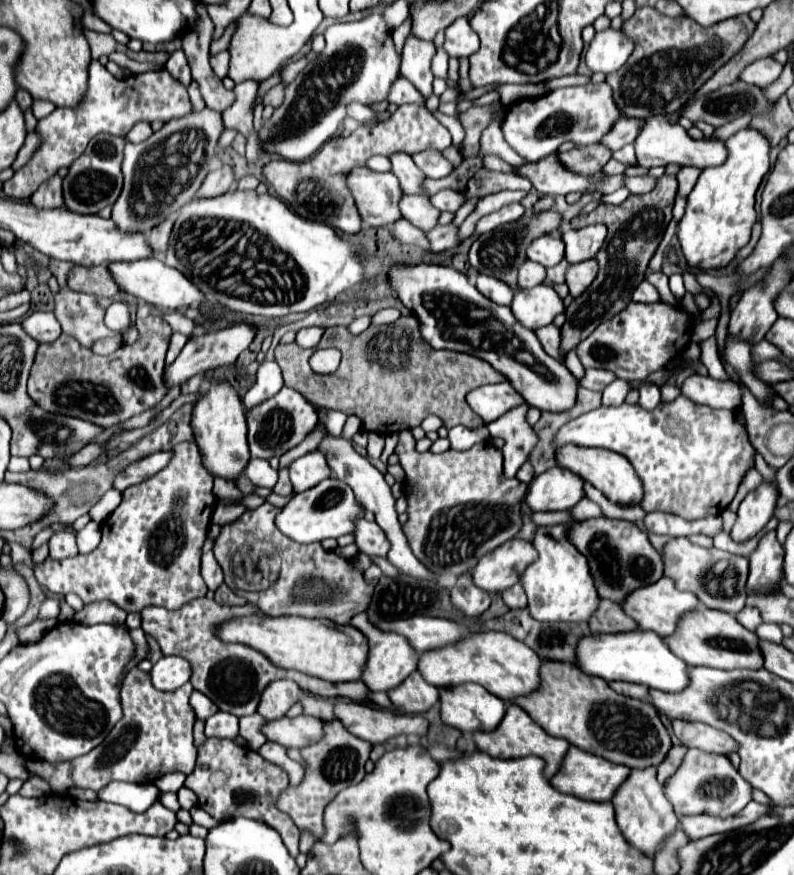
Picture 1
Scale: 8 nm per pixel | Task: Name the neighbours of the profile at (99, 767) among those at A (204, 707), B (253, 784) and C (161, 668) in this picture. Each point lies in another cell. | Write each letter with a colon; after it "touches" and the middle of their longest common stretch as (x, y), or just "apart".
A: touches (191, 706)
B: touches (195, 763)
C: touches (162, 689)

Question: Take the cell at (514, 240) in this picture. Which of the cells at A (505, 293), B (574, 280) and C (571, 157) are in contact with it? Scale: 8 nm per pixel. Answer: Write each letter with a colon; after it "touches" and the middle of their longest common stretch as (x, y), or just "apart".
A: touches (497, 279)
B: apart
C: apart

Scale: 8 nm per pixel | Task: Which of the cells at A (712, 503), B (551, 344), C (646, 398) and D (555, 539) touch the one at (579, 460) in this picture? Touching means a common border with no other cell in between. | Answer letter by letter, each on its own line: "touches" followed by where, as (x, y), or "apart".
A: touches (617, 453)
B: apart
C: apart
D: apart

